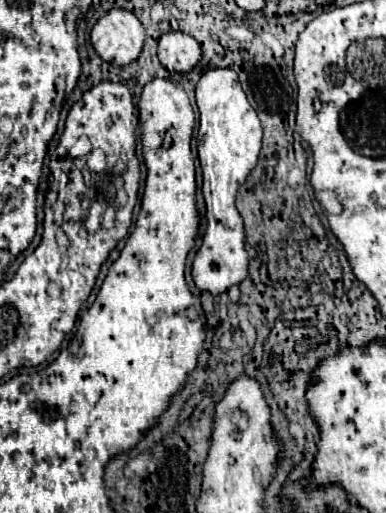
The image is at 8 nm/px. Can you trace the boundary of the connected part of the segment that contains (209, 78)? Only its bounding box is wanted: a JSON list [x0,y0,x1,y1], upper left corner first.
[191,68,261,294]

